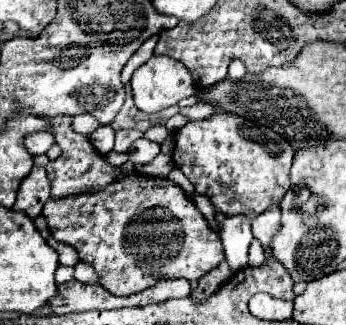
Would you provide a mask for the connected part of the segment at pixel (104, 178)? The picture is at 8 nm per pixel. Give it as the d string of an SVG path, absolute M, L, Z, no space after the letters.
M42 117L42 119L46 119L52 125L50 133L54 135L56 145L60 145L60 149L62 149L62 155L56 161L46 165L46 173L50 177L54 199L60 199L66 195L76 195L76 193L92 193L94 189L110 185L110 181L128 177L128 173L124 173L120 167L112 165L100 151L96 151L88 137L84 137L72 129L72 117Z

